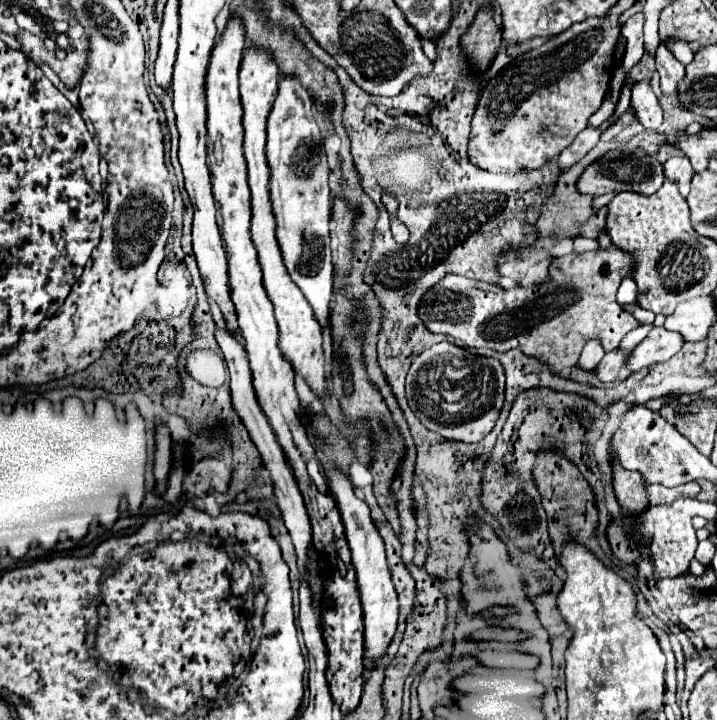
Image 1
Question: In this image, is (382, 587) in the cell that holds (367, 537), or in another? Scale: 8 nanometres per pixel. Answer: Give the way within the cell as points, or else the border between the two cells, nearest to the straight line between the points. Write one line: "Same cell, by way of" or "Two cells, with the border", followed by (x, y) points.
Same cell, by way of (373, 563)

